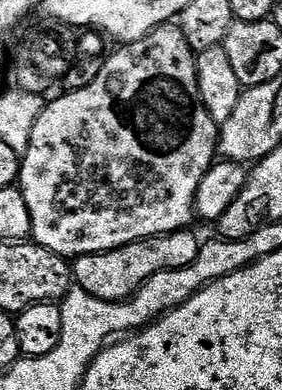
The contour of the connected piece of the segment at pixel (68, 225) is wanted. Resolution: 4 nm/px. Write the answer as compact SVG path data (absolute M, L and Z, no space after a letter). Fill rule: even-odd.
M167 24L164 26L156 27L153 32L148 36L144 36L140 40L135 42L127 42L118 51L111 56L110 59L105 59L102 62L102 71L96 76L96 80L92 80L92 84L88 84L88 88L80 88L79 90L72 90L69 92L59 93L59 98L52 102L47 101L40 112L39 119L36 120L36 124L33 125L31 142L28 144L27 152L21 155L20 158L20 169L18 171L17 185L22 191L24 196L24 204L28 204L28 212L32 216L32 228L34 229L32 238L37 245L48 248L54 254L59 254L61 258L67 260L73 260L76 258L83 258L89 254L99 254L105 250L115 250L121 246L127 246L133 242L138 242L141 238L157 238L160 234L175 234L177 230L185 230L191 225L190 221L195 221L196 218L196 199L198 196L198 189L200 184L204 180L204 176L210 171L210 167L214 165L216 161L216 151L218 148L218 132L220 129L219 123L212 120L212 116L208 116L208 112L204 108L202 98L198 94L198 77L194 71L194 64L196 61L196 52L188 44L188 40L184 40L184 32L182 31L181 25L178 24Z

